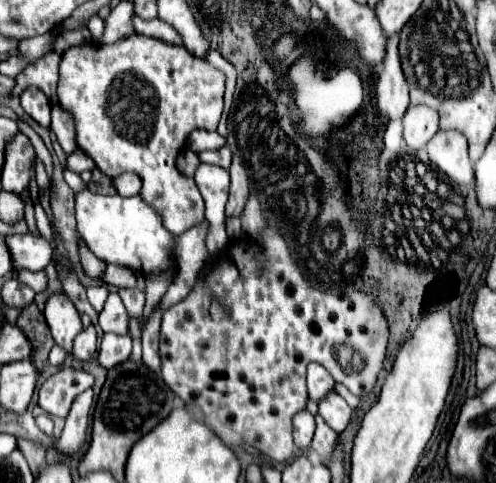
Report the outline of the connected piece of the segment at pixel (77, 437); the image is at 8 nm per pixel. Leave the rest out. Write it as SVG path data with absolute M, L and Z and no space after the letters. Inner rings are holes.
M92 389L80 393L76 401L72 403L70 415L66 417L66 427L60 435L58 441L54 441L54 449L64 455L72 457L86 441L86 429L88 429L88 417L90 417L90 407L92 407Z

